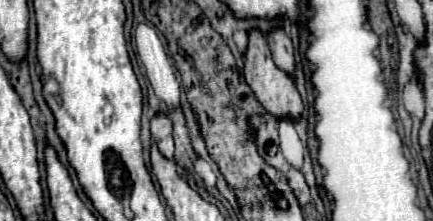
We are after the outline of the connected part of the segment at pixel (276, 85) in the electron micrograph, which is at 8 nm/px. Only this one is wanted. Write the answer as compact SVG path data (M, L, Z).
M258 30L250 32L248 52L244 56L244 78L246 78L248 86L252 88L256 100L264 106L264 110L268 114L272 114L278 120L300 120L300 116L304 112L304 104L302 104L302 98L294 86L294 80L274 64L270 48L266 44L266 38Z

